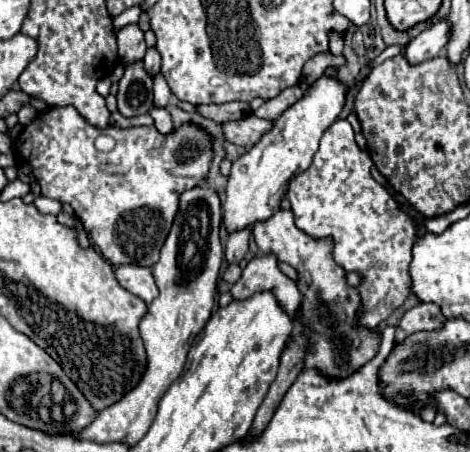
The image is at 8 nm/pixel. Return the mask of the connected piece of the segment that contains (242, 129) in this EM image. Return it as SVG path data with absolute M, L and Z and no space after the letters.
M245 115L237 121L225 121L223 123L223 137L229 143L247 147L247 145L257 143L271 127L273 127L271 121L259 119L255 115Z

